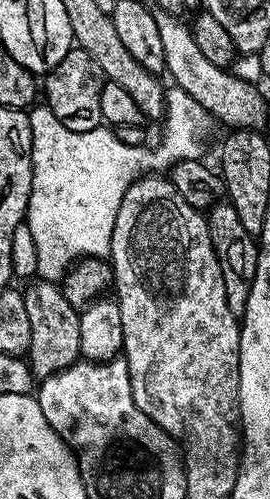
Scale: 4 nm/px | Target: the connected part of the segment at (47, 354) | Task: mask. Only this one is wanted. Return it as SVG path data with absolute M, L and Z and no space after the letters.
M35 281L30 284L31 288L23 291L25 310L29 313L29 329L33 332L31 344L26 353L26 360L30 366L36 380L42 381L56 375L58 371L63 371L71 367L80 358L79 342L81 341L81 325L79 324L79 311L69 301L65 301L65 293L62 286L55 281Z

